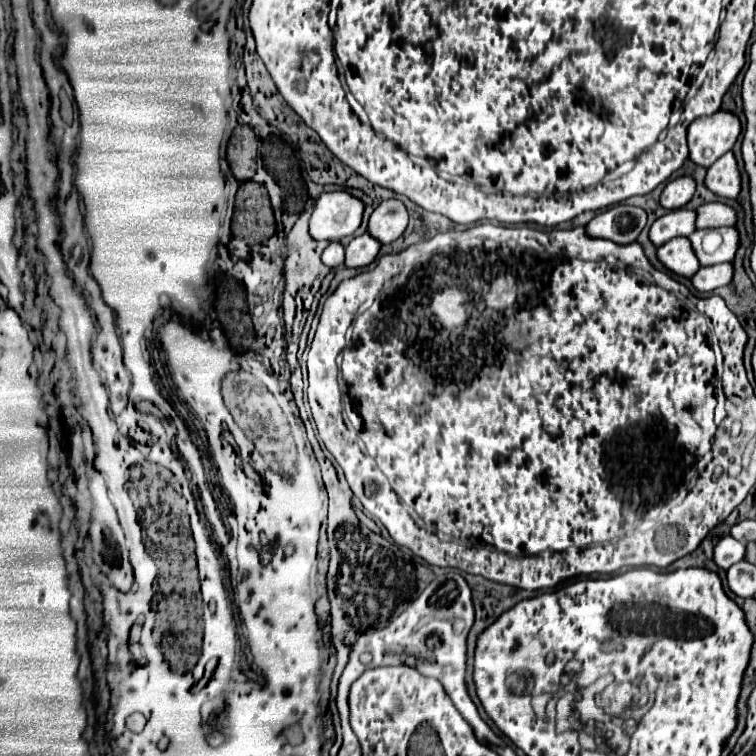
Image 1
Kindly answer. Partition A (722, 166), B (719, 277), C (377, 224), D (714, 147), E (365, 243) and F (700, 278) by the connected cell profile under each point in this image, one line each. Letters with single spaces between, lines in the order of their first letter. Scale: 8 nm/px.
A
B F
C
D
E

